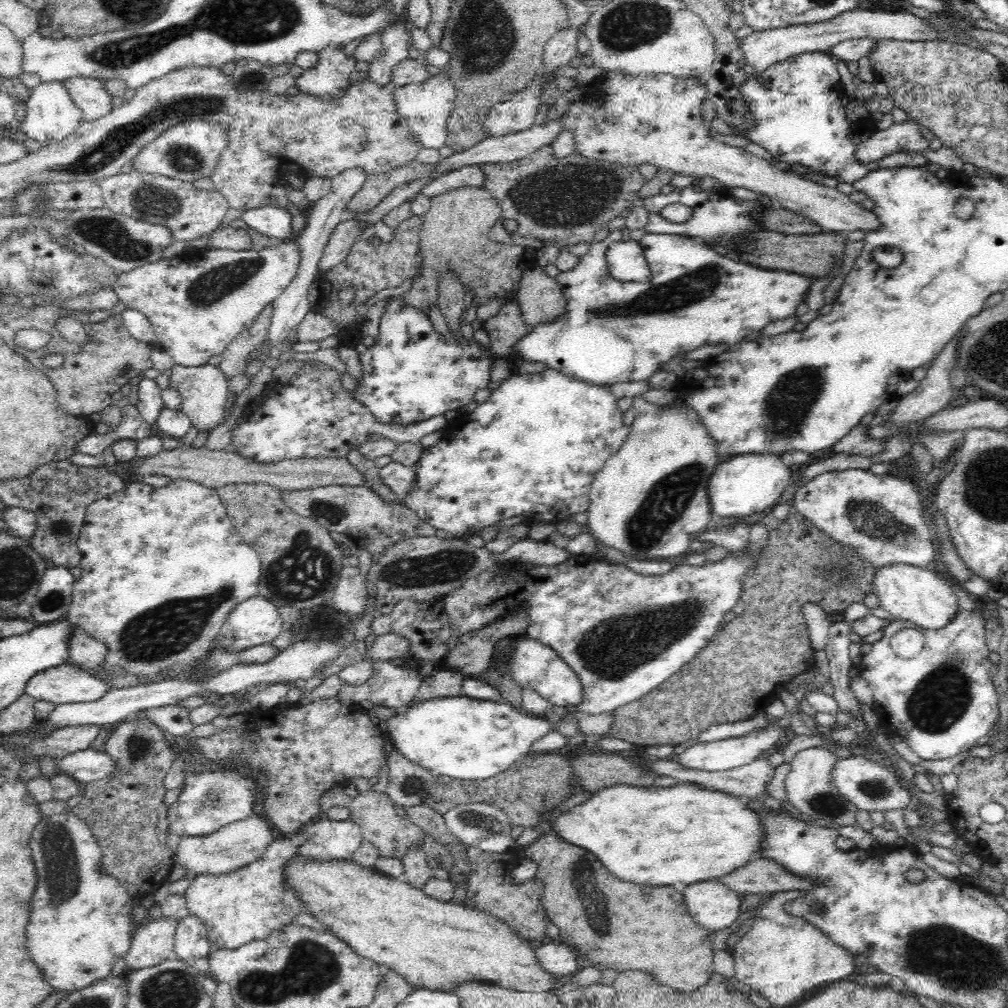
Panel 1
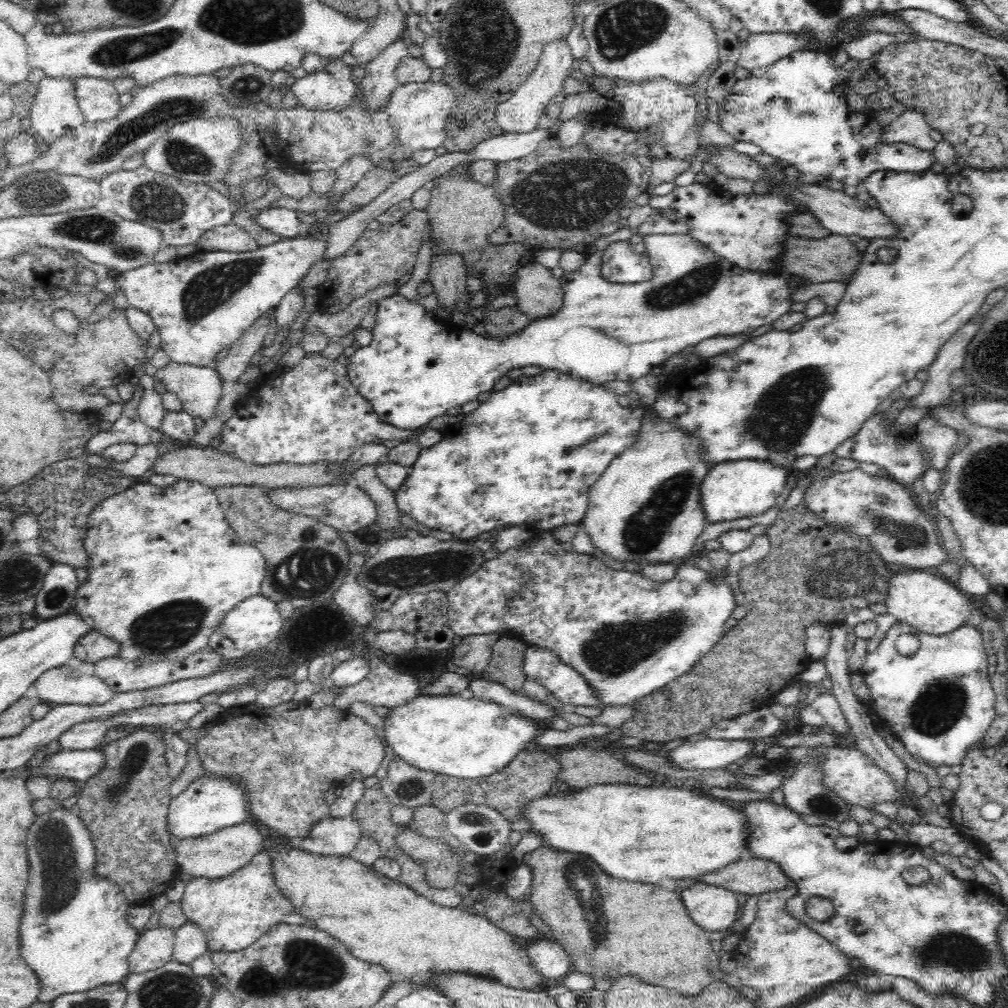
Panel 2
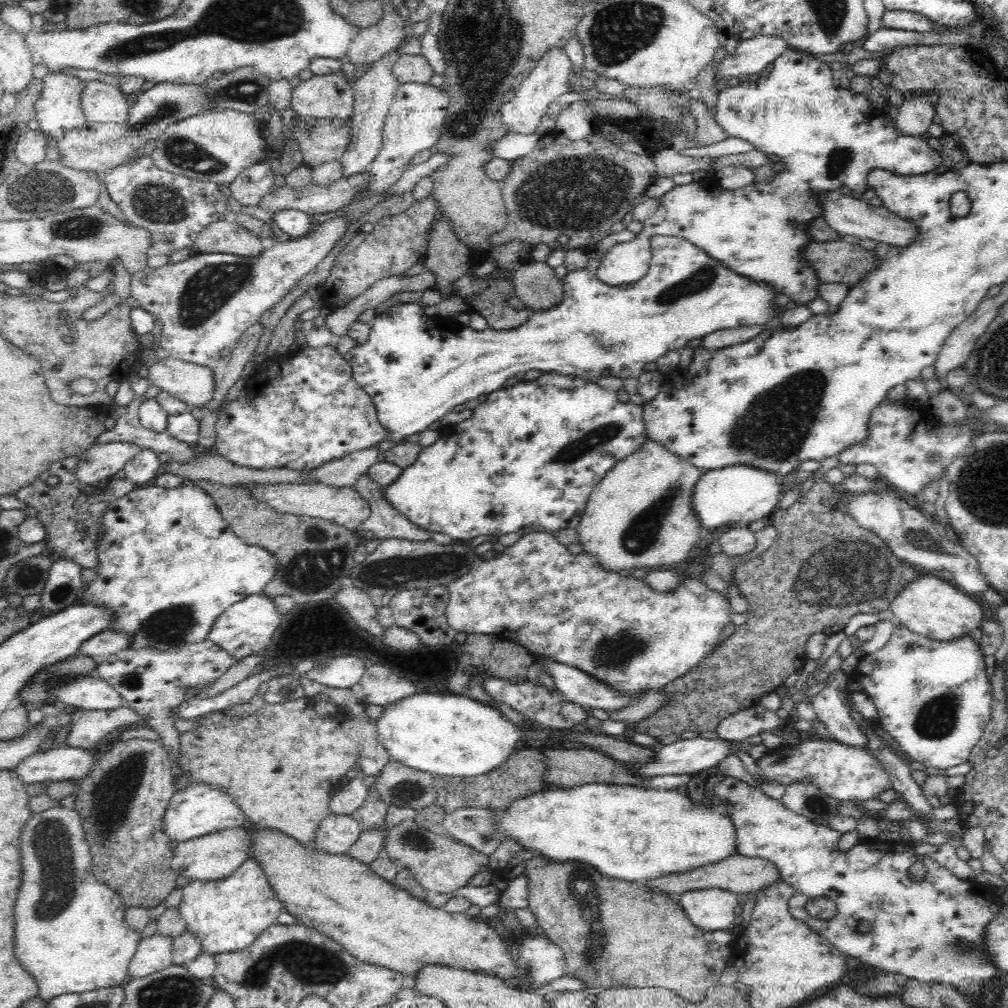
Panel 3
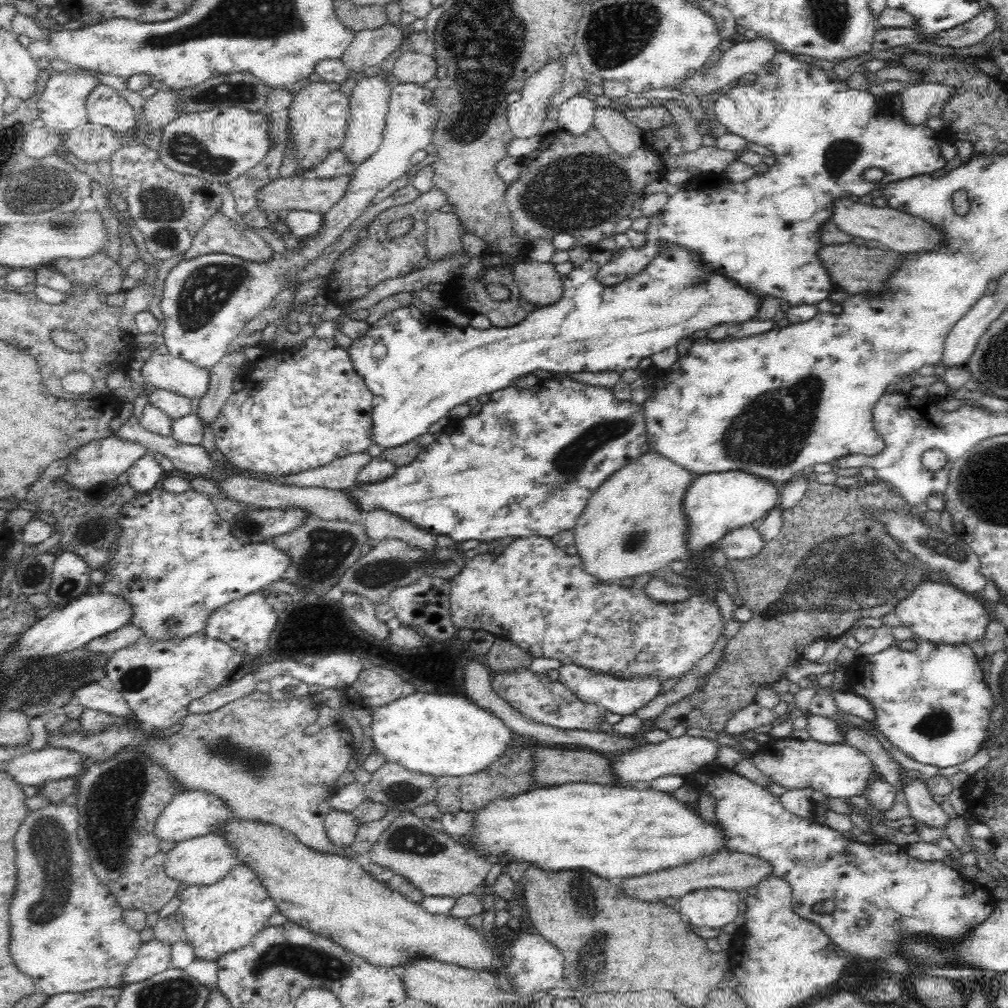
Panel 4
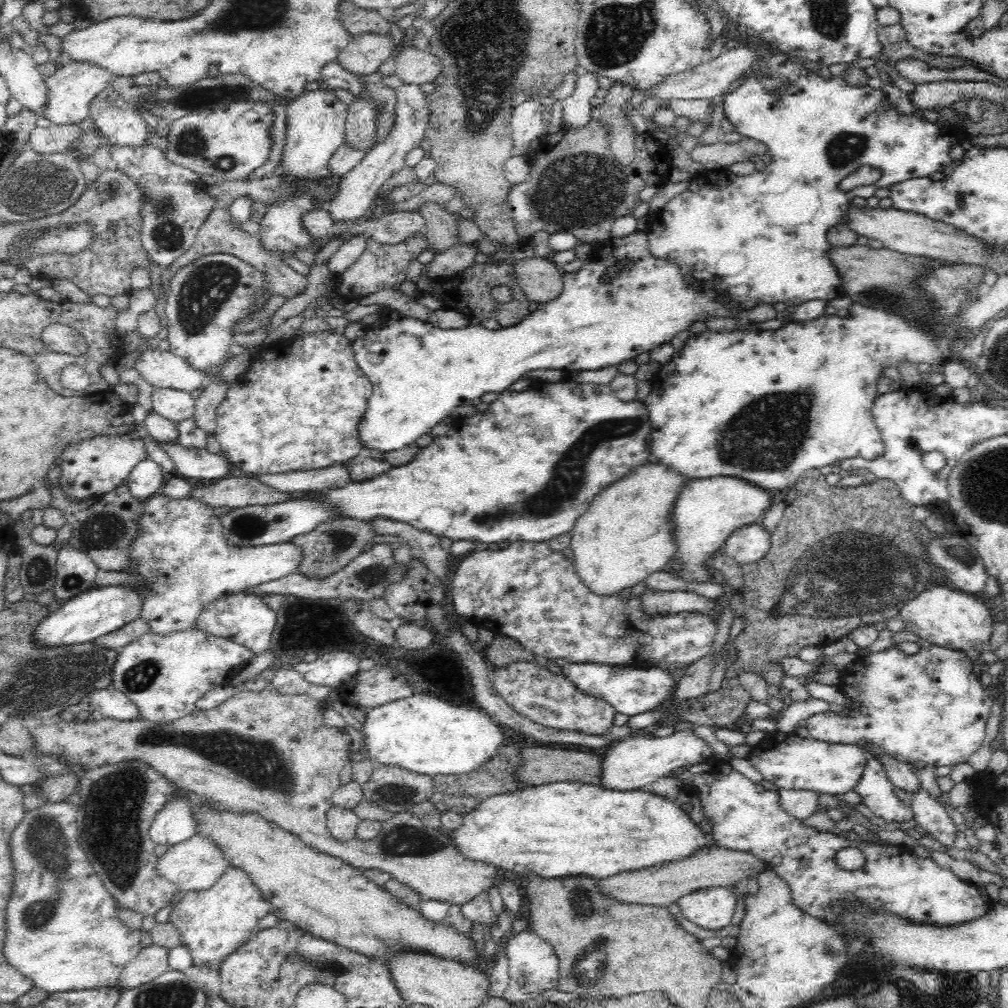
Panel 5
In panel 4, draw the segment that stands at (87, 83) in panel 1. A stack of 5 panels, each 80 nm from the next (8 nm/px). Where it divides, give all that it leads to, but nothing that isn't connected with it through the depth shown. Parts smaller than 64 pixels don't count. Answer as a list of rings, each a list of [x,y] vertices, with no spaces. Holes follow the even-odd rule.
[[[96,84],[85,100],[89,122],[108,126],[120,133],[130,134],[136,126],[136,115],[132,106],[116,89]]]

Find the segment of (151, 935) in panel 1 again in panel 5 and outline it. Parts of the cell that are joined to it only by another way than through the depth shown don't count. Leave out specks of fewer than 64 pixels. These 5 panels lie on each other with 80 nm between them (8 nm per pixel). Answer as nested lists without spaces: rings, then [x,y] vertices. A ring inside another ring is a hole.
[[[153,942],[142,948],[141,951],[124,967],[119,976],[118,989],[136,988],[144,984],[162,972],[169,970],[169,949],[158,946]]]

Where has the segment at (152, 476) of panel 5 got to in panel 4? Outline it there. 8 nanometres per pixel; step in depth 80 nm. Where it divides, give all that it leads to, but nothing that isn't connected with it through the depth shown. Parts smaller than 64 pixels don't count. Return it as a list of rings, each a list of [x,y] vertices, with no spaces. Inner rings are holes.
[[[152,453],[136,459],[126,470],[128,482],[136,493],[148,492],[150,488],[158,486],[162,472],[161,464]]]

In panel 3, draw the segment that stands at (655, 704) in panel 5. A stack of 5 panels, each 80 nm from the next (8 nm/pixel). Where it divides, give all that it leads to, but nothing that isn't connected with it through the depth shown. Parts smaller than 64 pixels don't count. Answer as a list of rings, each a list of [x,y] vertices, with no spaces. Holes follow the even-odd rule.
[[[535,656],[533,663],[538,664],[540,672],[546,672],[552,677],[555,690],[564,695],[566,701],[583,709],[600,708],[603,711],[614,712],[635,699],[634,695],[620,695],[579,668],[556,662],[550,657]]]

